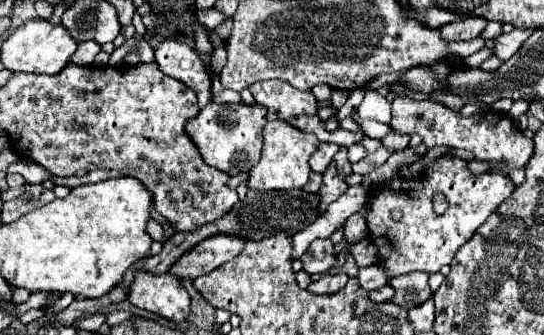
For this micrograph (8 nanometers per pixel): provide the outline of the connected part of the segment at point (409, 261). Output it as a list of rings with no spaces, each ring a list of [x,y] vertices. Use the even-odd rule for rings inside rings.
[[[452,153],[434,159],[418,177],[404,177],[398,173],[392,179],[382,181],[370,191],[370,213],[366,217],[370,241],[378,247],[378,265],[384,267],[388,279],[412,271],[440,271],[440,267],[450,265],[456,251],[476,233],[492,211],[512,195],[514,187],[516,185],[510,177],[500,171],[472,173],[468,163]],[[442,181],[452,181],[448,189],[444,189],[448,209],[444,215],[436,215],[432,209],[432,197],[434,193],[442,193]],[[396,207],[402,211],[400,221],[390,217],[390,211]]]

